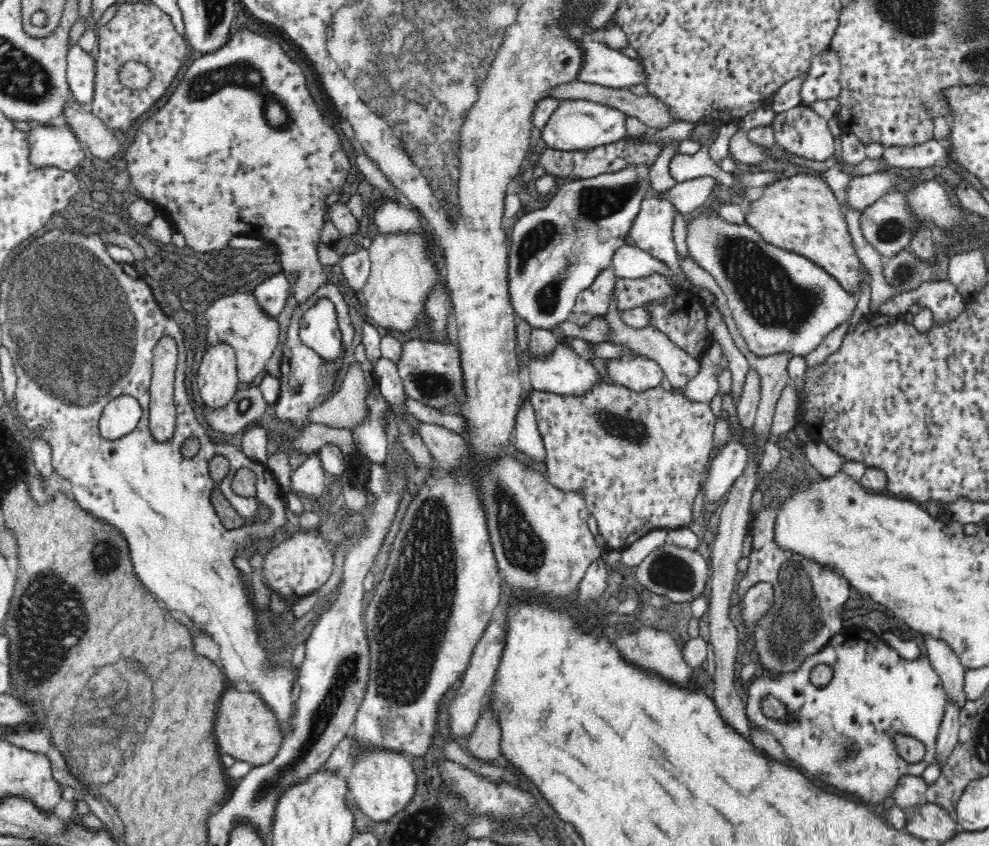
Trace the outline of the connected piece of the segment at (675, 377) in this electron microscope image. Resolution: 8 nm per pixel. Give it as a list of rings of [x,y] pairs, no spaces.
[[[610,294],[608,299],[609,307],[607,314],[604,316],[611,328],[611,339],[609,341],[615,342],[616,344],[627,344],[630,348],[633,348],[637,354],[651,361],[656,361],[674,389],[680,389],[682,386],[686,386],[686,383],[690,382],[690,380],[698,374],[698,370],[700,370],[699,359],[690,356],[685,350],[676,346],[666,333],[660,332],[652,326],[641,329],[628,326],[621,319],[619,312],[616,311],[616,298],[617,294],[616,296]]]

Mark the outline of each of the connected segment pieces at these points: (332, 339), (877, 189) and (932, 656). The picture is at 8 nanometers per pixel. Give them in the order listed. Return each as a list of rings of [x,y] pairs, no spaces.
[[[320,299],[306,314],[299,328],[299,337],[326,360],[336,360],[342,354],[337,313],[328,299]]]
[[[886,171],[860,175],[849,183],[849,188],[846,190],[846,203],[854,210],[864,211],[878,202],[880,198],[894,192],[895,188],[897,189],[902,184],[902,179],[905,181],[905,176],[905,172],[895,176]]]
[[[926,637],[924,644],[928,650],[929,662],[941,679],[947,699],[961,710],[968,697],[964,688],[966,671],[958,656],[942,640]]]

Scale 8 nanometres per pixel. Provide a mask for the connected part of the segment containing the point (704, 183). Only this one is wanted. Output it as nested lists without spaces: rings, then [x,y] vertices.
[[[702,176],[702,178],[677,183],[668,191],[668,195],[678,211],[683,215],[690,214],[696,212],[699,207],[709,204],[716,185],[717,181],[714,178]]]

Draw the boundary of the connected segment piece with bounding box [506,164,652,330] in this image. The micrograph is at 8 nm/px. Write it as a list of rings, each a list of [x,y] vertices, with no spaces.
[[[629,165],[616,173],[605,173],[595,178],[565,183],[544,209],[524,214],[514,224],[508,247],[508,294],[517,322],[524,320],[531,328],[551,330],[573,312],[576,298],[594,282],[600,272],[611,266],[616,250],[626,245],[642,202],[652,191],[652,165]]]

